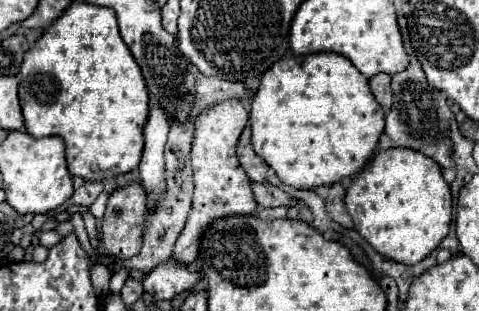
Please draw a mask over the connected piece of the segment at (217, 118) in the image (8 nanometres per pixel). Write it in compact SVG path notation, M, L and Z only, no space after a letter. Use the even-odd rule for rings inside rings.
M225 100L221 104L207 106L199 116L193 118L195 132L193 132L193 144L191 144L191 164L193 164L193 180L195 180L195 194L193 194L193 208L187 220L187 226L183 228L181 236L177 238L177 244L173 248L173 260L181 264L191 264L197 258L199 252L199 238L201 232L207 228L209 222L233 214L251 214L257 206L253 192L251 192L251 180L243 172L235 146L237 140L247 126L249 120L249 108L243 100Z

